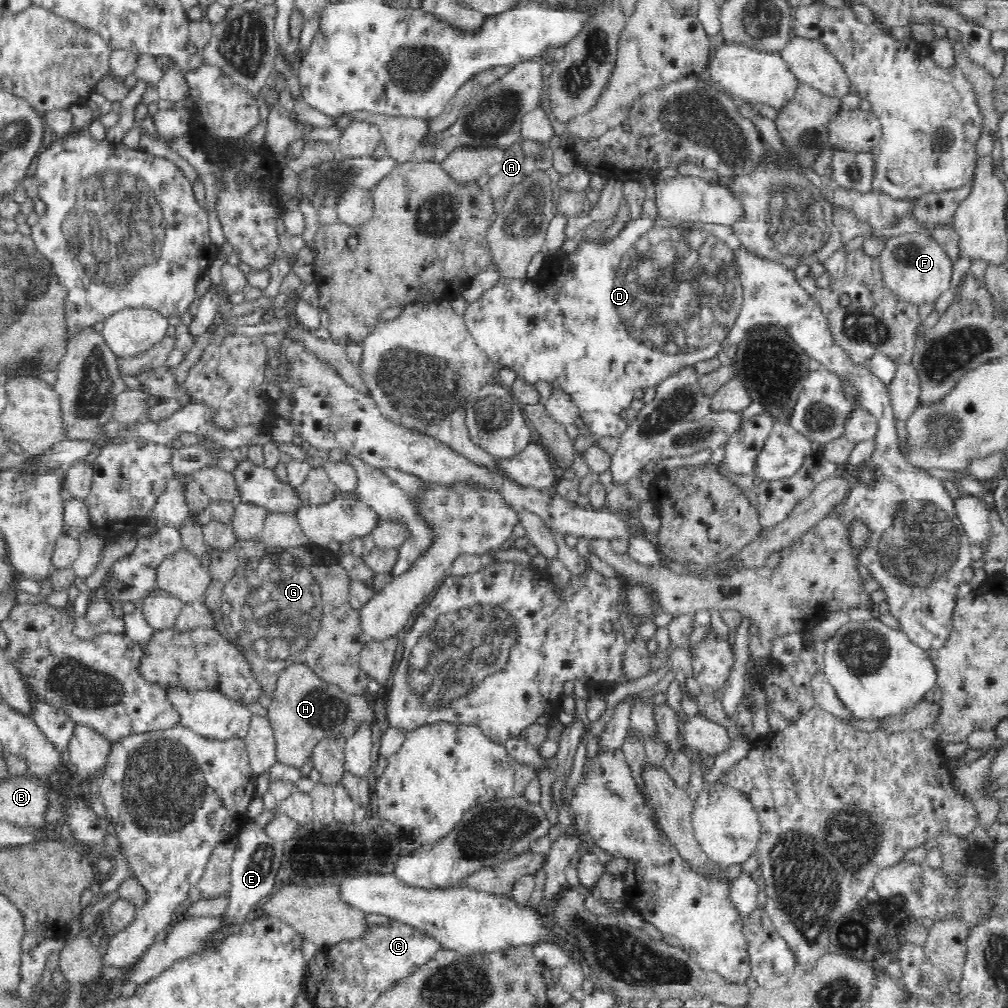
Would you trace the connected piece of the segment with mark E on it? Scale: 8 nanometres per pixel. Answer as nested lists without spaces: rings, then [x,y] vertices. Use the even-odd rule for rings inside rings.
[[[253,824],[242,828],[236,837],[238,839],[238,846],[235,848],[230,862],[229,873],[231,879],[229,894],[227,895],[229,898],[228,906],[224,910],[224,914],[216,916],[218,926],[212,930],[212,933],[209,933],[201,940],[196,956],[206,954],[206,952],[218,952],[218,948],[232,934],[240,930],[240,926],[249,919],[258,903],[265,896],[268,896],[272,892],[272,888],[274,888],[274,877],[278,872],[281,857],[283,856],[283,842],[278,842],[278,840],[268,837],[264,833],[263,827]]]

